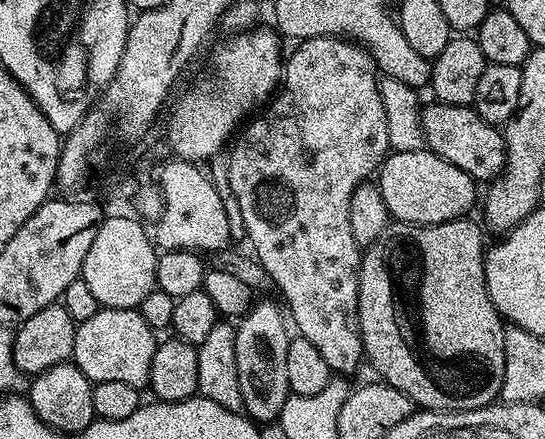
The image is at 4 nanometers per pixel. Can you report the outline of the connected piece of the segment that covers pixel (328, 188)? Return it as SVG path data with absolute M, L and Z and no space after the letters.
M318 36L317 38L298 41L294 47L291 56L289 52L286 57L281 83L274 93L273 99L266 105L266 107L268 106L267 109L265 109L266 107L262 109L262 112L264 111L263 116L256 115L246 125L248 128L245 129L246 127L244 127L238 133L234 143L230 145L230 148L232 147L231 157L225 161L227 181L231 187L233 198L237 198L237 207L241 210L241 222L245 222L246 243L249 242L255 247L253 250L254 259L258 260L259 264L267 271L270 283L274 287L279 287L279 292L283 295L284 300L282 303L289 309L289 316L293 324L293 319L295 319L295 324L299 327L297 329L298 335L304 336L309 342L313 342L313 346L317 346L321 358L325 358L325 362L329 362L332 373L350 374L349 372L358 366L359 360L361 364L364 354L361 334L359 333L358 270L361 246L353 238L353 230L349 226L349 202L353 198L353 190L359 184L364 183L370 177L367 175L370 172L372 175L389 155L391 143L385 122L385 106L379 93L380 77L377 75L375 60L360 44L353 40L344 40L341 36Z

